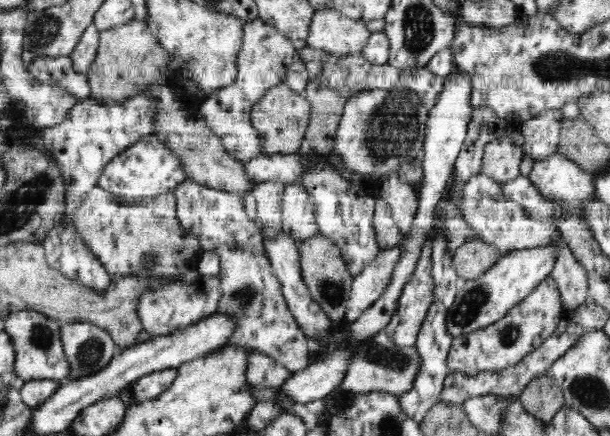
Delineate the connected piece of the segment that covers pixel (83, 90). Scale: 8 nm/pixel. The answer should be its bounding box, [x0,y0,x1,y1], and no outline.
[26,56,91,100]

